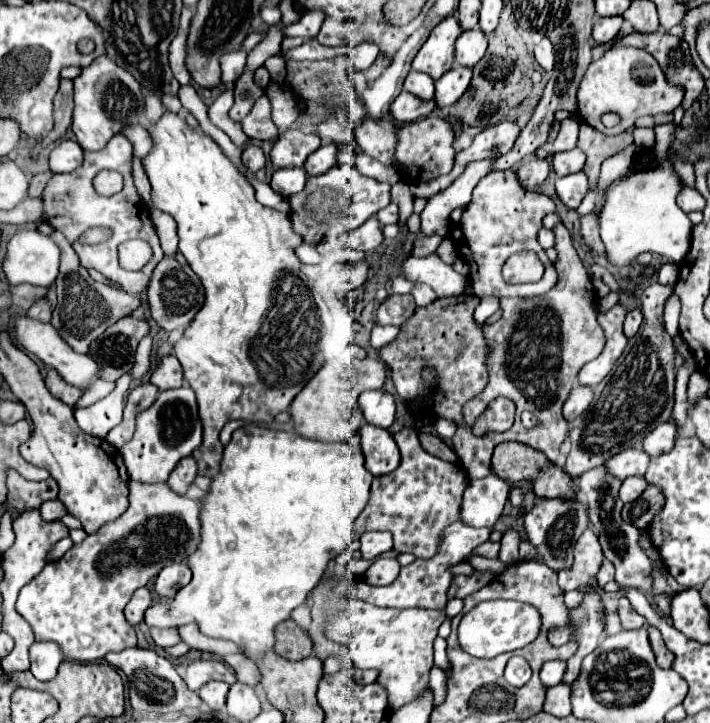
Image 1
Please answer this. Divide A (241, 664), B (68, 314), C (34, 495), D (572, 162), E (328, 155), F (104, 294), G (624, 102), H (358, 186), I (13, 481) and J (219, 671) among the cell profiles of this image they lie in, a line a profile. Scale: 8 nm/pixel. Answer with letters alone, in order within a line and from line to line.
A
B F
C I
D
E
G
H
J

